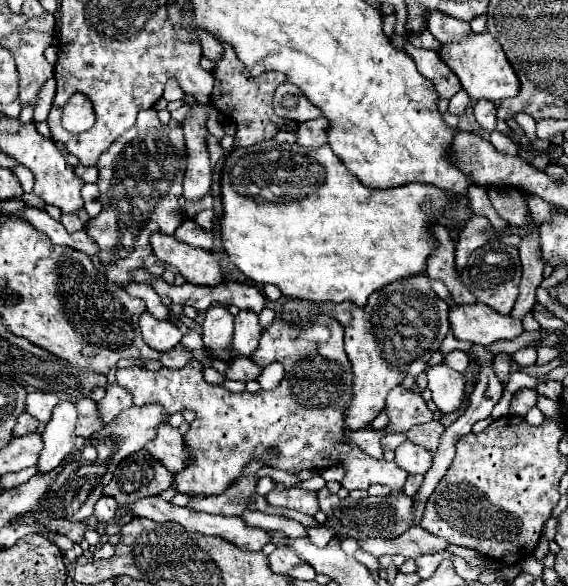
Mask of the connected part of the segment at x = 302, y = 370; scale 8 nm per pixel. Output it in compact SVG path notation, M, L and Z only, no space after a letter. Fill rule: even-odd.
M318 316L314 322L306 324L304 328L298 328L294 324L284 324L282 318L276 318L266 330L262 330L260 344L256 352L250 356L260 366L268 366L272 362L280 362L284 366L284 378L274 390L260 390L250 393L247 391L233 393L222 386L212 386L202 378L202 364L198 360L190 360L180 370L160 368L156 372L146 368L124 368L116 370L116 382L130 390L132 400L136 406L162 402L166 414L174 414L178 410L192 410L196 414L196 420L190 424L188 434L184 436L186 446L190 448L194 462L176 474L174 488L186 494L204 494L204 496L216 496L222 494L242 472L242 468L252 460L260 458L272 468L282 468L290 474L296 474L300 470L320 470L330 466L342 466L344 478L342 486L346 490L368 490L370 484L386 484L392 488L392 494L400 494L402 486L406 482L406 472L398 468L394 462L376 460L368 456L364 450L360 450L350 438L346 430L346 422L342 420L342 410L350 406L350 394L352 394L352 368L350 360L344 352L344 328L332 318L332 316Z

